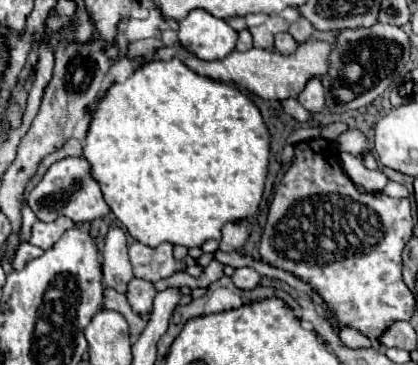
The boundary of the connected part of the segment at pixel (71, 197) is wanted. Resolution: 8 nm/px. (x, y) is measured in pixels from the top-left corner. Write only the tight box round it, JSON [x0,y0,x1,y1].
[27,157,109,225]

